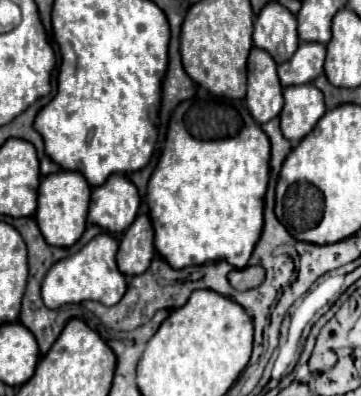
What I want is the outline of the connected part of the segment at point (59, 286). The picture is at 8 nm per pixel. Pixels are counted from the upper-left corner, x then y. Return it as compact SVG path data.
M97 234L77 254L67 256L61 262L53 264L41 284L41 296L45 306L55 310L63 304L79 304L85 300L97 300L105 306L117 304L127 290L127 280L117 270L115 254L117 254L117 240L109 234Z

